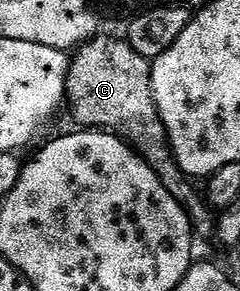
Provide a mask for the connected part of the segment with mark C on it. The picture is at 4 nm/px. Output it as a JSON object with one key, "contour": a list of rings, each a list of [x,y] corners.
{"contour":[[[96,35],[78,46],[68,62],[66,91],[67,107],[80,128],[100,129],[114,133],[128,142],[147,166],[154,171],[173,199],[181,203],[190,217],[192,232],[211,239],[217,224],[214,212],[202,194],[192,186],[190,178],[181,171],[172,154],[168,133],[152,93],[151,64],[148,58],[133,51],[125,39]]]}

